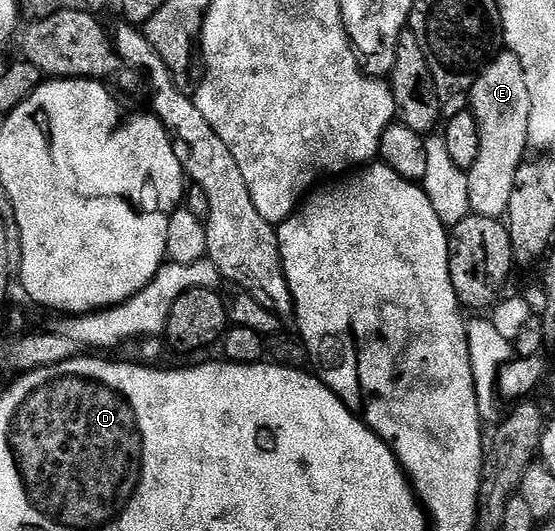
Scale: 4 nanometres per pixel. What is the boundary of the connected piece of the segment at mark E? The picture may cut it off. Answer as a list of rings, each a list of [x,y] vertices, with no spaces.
[[[500,52],[493,57],[474,84],[470,109],[478,120],[478,132],[482,140],[482,148],[478,148],[478,160],[474,160],[467,171],[470,208],[478,216],[503,219],[508,213],[518,168],[530,150],[530,92],[526,88],[526,72],[522,72],[522,60],[518,55]]]

